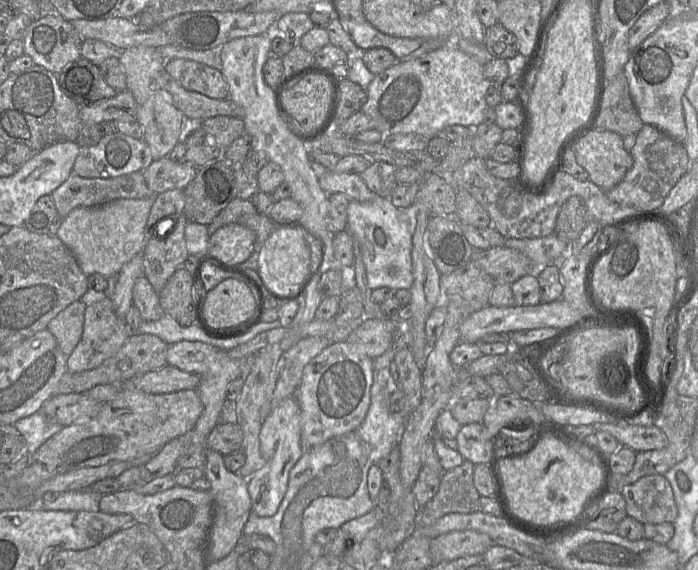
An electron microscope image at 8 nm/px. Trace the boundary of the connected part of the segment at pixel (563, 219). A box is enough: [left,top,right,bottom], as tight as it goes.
[554,196,587,242]

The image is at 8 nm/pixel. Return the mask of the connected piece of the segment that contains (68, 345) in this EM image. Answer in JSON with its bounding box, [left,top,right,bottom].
[47,300,86,356]

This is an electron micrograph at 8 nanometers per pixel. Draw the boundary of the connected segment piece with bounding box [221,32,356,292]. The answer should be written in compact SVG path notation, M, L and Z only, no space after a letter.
M267 32L256 36L240 37L223 44L221 50L222 74L229 86L229 98L243 110L245 131L255 139L255 146L267 156L268 161L278 164L289 184L292 196L300 204L303 214L300 223L310 236L318 243L324 256L324 269L339 268L343 276L343 292L356 287L355 270L353 266L342 266L335 259L333 252L334 235L327 226L329 212L328 194L320 187L319 178L327 169L313 161L310 157L310 145L306 145L290 132L276 105L276 90L264 80L263 68L271 56L272 34Z

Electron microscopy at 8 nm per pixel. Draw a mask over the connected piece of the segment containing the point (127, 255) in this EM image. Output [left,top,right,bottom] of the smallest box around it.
[56,196,155,278]

